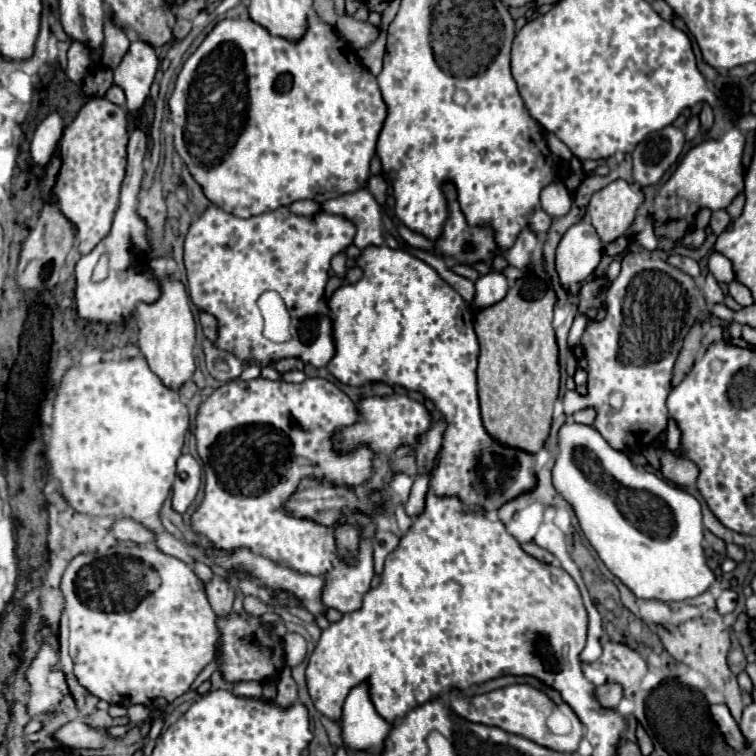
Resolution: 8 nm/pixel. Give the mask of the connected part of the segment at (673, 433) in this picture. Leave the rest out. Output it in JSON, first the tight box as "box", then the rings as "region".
{"box":[666,420,680,452],"region":[[[670,420],[668,430],[666,430],[666,448],[670,452],[674,452],[674,450],[680,448],[680,430],[678,430],[678,426],[676,426],[674,420]]]}

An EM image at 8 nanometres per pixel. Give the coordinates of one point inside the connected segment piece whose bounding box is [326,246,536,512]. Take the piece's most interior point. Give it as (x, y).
(401, 324)

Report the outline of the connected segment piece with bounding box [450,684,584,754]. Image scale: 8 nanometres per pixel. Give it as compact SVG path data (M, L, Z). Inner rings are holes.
M510 684L510 686L504 686L504 688L498 688L498 690L492 690L492 692L486 692L486 694L474 694L474 696L462 696L460 690L452 690L450 692L450 706L456 714L464 716L466 720L470 722L480 722L480 724L488 724L488 726L496 726L496 728L502 728L510 734L518 734L518 736L524 736L540 746L546 746L546 748L552 748L556 752L562 752L562 754L572 754L576 752L578 748L578 742L582 740L584 736L584 730L582 730L582 722L576 718L574 710L560 702L556 704L548 694L544 694L542 690L530 686L530 684ZM560 710L564 716L570 718L572 722L572 728L568 734L554 734L546 720L552 712Z

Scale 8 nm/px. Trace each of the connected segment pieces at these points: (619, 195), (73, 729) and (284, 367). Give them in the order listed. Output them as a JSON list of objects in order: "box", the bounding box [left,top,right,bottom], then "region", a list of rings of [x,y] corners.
[{"box":[588,180,644,244],"region":[[[614,180],[592,196],[588,216],[604,244],[624,236],[630,230],[638,208],[644,202],[642,188],[636,180],[633,183]]]},{"box":[52,718,106,748],"region":[[[80,718],[66,722],[52,736],[68,748],[100,748],[104,746],[104,740],[106,740],[106,734],[90,728]]]},{"box":[274,358,306,372],"region":[[[284,358],[284,360],[274,362],[274,366],[278,372],[288,372],[288,370],[304,370],[306,364],[300,358]]]}]

